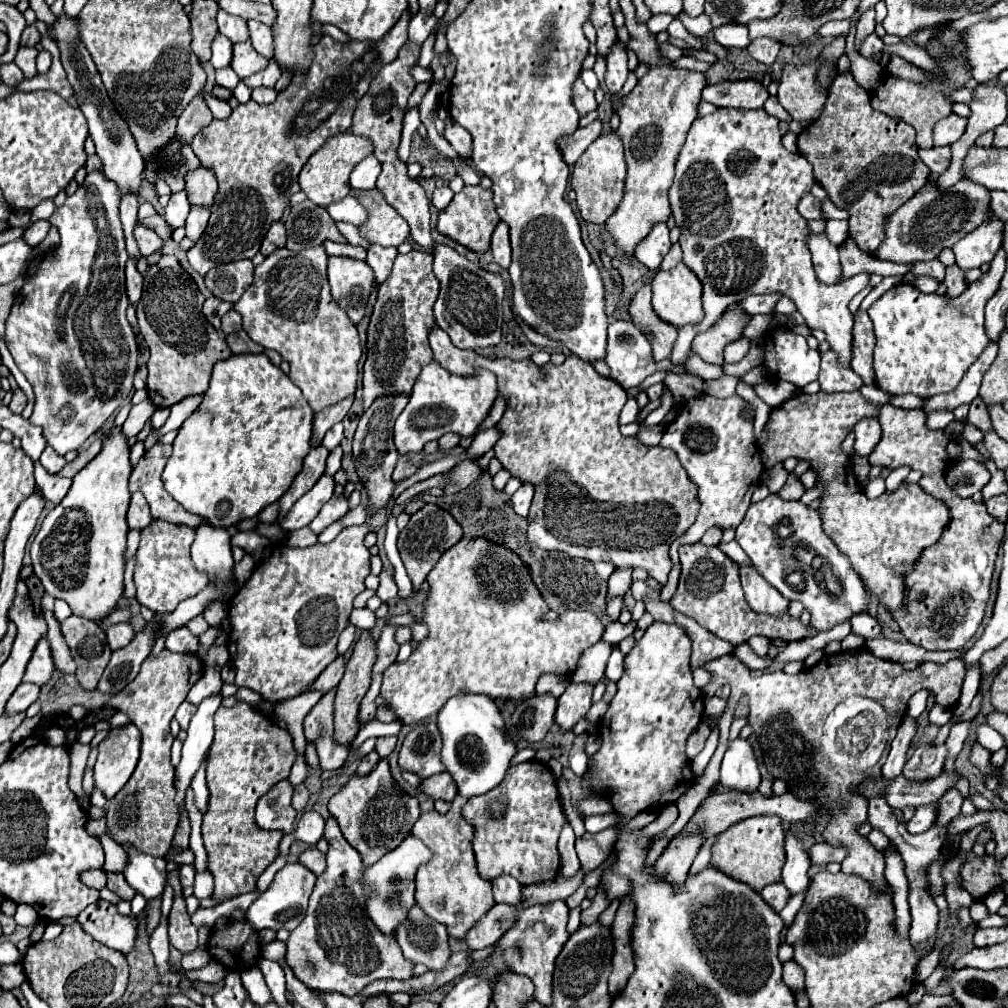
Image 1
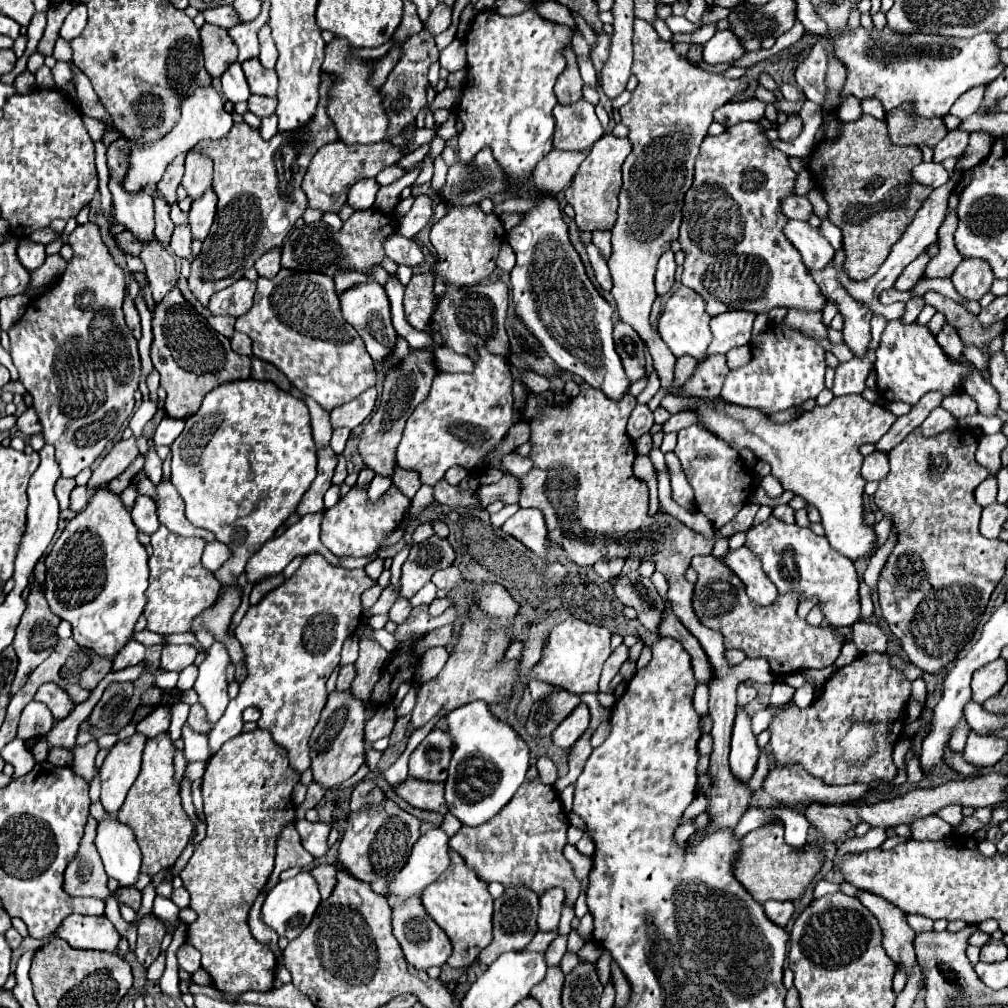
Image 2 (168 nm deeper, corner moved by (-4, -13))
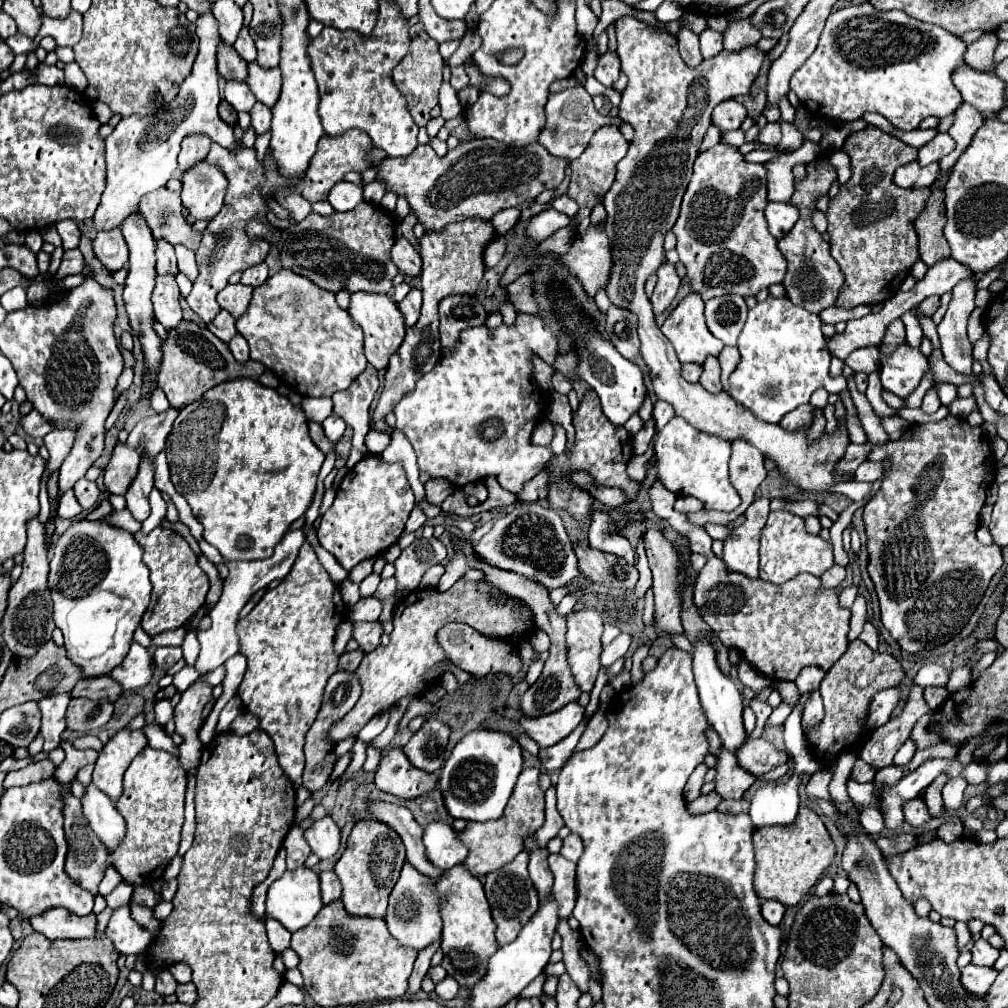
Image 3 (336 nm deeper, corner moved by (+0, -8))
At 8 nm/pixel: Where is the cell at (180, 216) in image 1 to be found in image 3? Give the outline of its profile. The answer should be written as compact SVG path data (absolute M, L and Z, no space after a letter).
M174 245L174 251L176 251L176 257L178 257L178 269L180 269L190 281L194 281L194 277L198 275L194 251L186 249L184 245Z

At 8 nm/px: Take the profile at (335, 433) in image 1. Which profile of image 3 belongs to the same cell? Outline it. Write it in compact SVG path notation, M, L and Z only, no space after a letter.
M330 415L330 417L322 423L322 427L324 427L326 437L328 437L332 443L336 443L336 441L344 435L344 431L346 431L346 423L344 423L340 417L336 417L336 415Z

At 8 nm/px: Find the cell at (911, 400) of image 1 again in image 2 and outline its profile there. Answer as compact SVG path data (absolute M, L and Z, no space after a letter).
M962 392L944 397L941 406L948 410L952 416L968 416L968 414L978 412L974 406L974 400Z

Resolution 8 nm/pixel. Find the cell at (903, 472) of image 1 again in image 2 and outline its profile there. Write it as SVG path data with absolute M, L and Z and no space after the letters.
M882 518L882 522L878 522L878 526L876 526L876 550L878 548L882 548L882 544L888 540L888 536L890 536L890 520L888 518Z

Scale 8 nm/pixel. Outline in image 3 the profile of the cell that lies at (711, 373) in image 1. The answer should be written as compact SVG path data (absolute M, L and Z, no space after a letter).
M722 295L706 301L706 325L724 345L736 345L748 307L740 295Z

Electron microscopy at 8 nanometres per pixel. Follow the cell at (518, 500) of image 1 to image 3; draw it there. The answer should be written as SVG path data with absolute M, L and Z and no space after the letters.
M514 503L508 515L494 523L494 527L474 545L474 551L486 563L514 571L536 579L546 589L564 585L576 575L578 559L572 551L572 541L564 529L564 523L554 509L542 507L540 503Z

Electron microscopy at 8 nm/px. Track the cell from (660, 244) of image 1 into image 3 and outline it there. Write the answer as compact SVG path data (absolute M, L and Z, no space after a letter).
M662 263L656 271L658 275L658 283L656 283L656 289L654 289L654 295L650 297L652 301L652 307L654 307L654 313L662 313L670 307L672 299L676 297L678 293L678 287L680 287L680 277L676 275L676 269L672 263Z

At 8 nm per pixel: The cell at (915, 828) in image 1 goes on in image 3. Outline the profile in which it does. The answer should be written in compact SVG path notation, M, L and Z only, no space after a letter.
M858 805L858 809L860 809L862 827L866 829L866 833L876 835L876 833L884 831L884 817L882 817L882 813L878 809L874 809L874 807L862 807L862 805Z

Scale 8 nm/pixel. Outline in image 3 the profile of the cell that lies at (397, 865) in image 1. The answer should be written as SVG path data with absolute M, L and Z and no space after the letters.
M432 821L424 827L424 847L428 861L446 871L466 859L466 845L456 839L456 831L442 821Z

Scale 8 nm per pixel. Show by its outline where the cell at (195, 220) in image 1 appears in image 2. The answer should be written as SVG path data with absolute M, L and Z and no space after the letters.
M208 188L200 198L196 198L192 202L190 230L192 230L194 238L204 240L206 234L210 232L210 226L212 226L214 216L216 216L216 202L218 202L218 196L216 196L214 188Z

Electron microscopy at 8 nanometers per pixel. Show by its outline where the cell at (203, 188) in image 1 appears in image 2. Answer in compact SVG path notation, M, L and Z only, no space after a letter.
M190 152L186 156L186 172L182 178L182 186L188 190L190 198L198 198L202 190L208 190L212 186L212 160L206 154Z

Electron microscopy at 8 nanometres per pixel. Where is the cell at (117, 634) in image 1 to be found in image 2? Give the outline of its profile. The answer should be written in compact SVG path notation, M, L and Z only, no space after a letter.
M132 640L118 652L118 656L114 658L112 670L122 670L122 668L128 668L128 666L136 666L142 660L144 660L144 646L140 642Z

